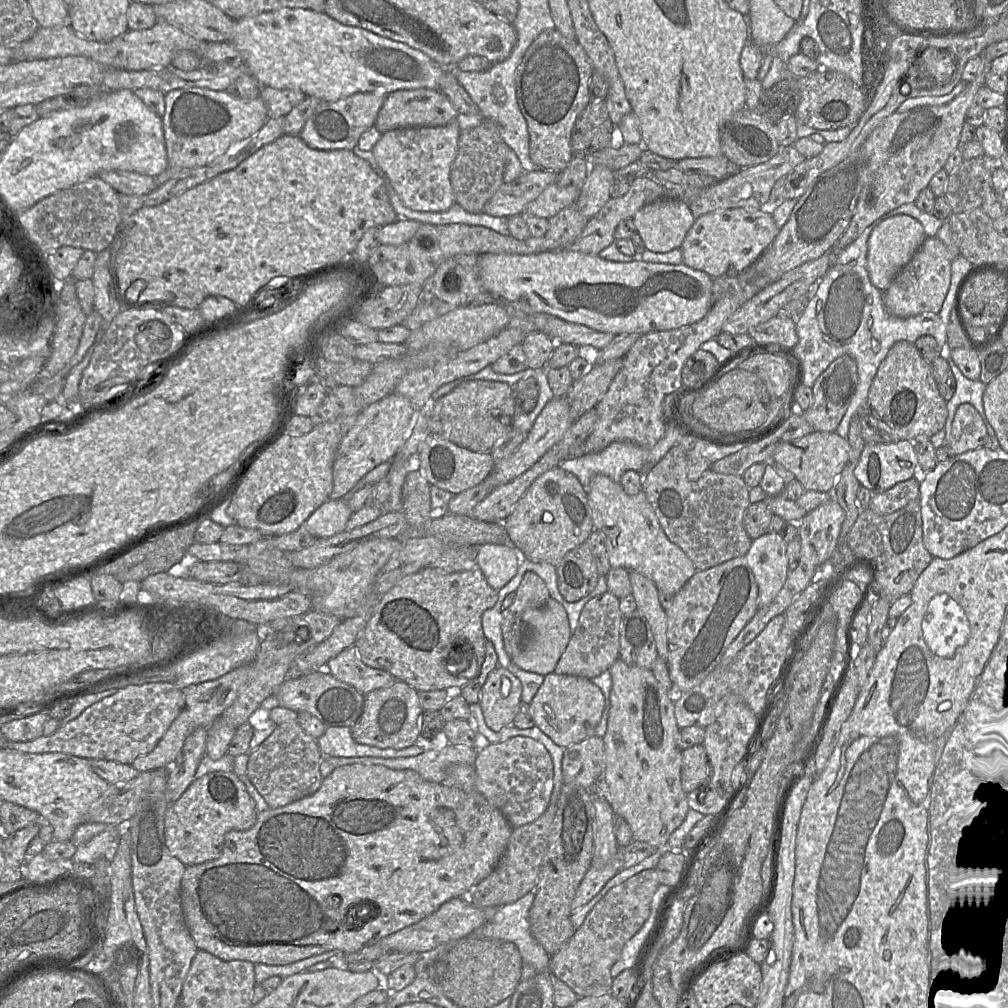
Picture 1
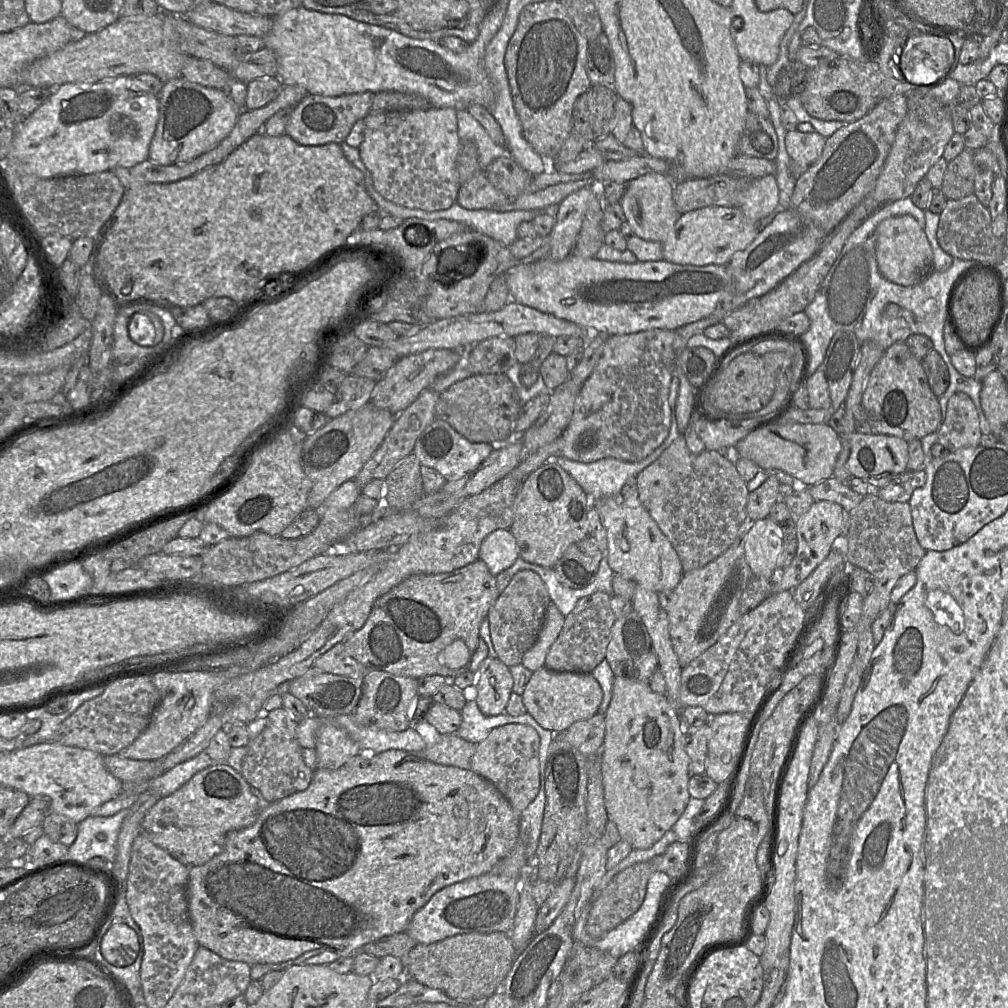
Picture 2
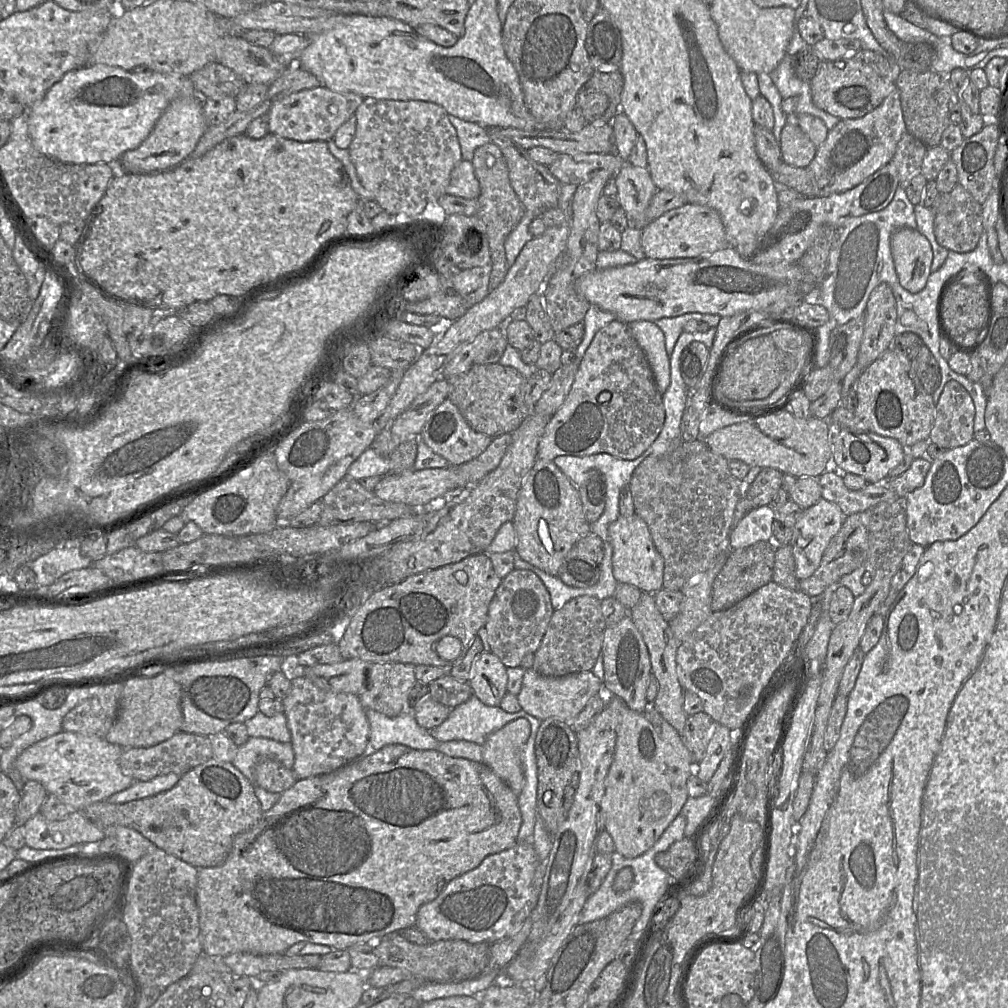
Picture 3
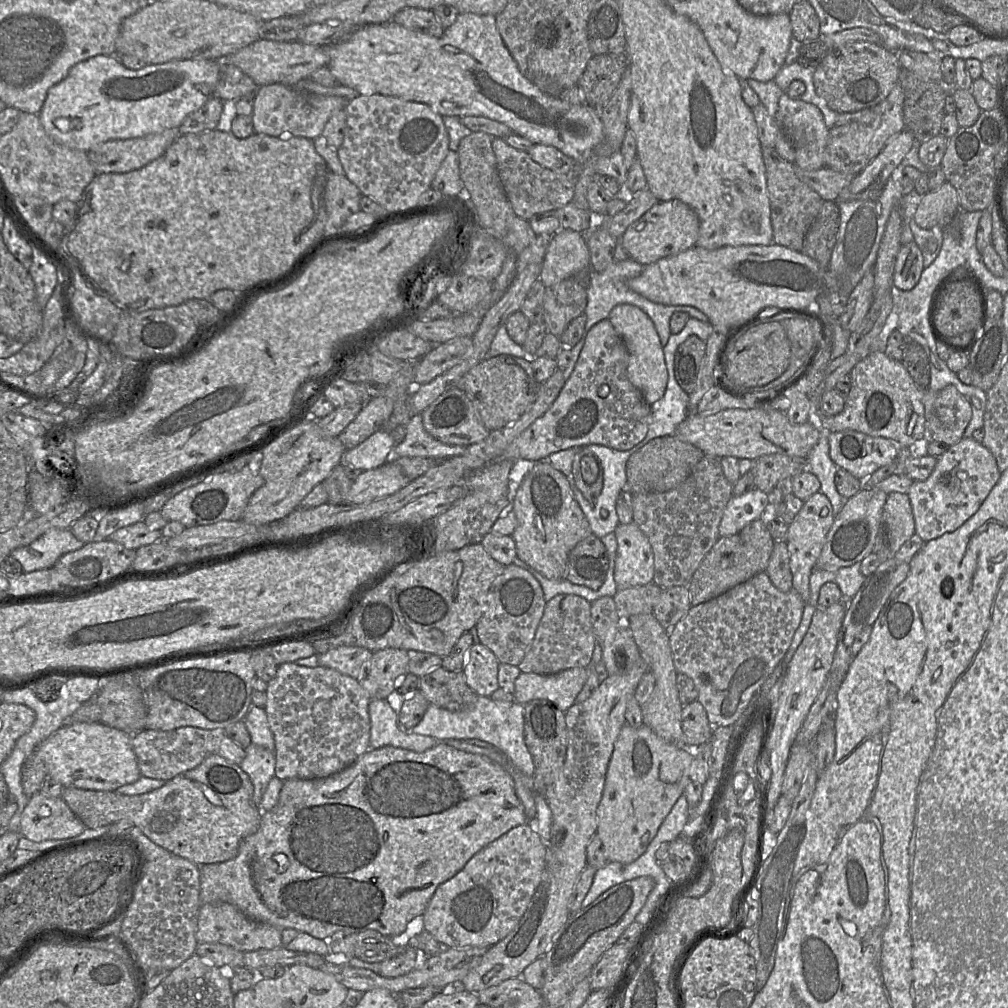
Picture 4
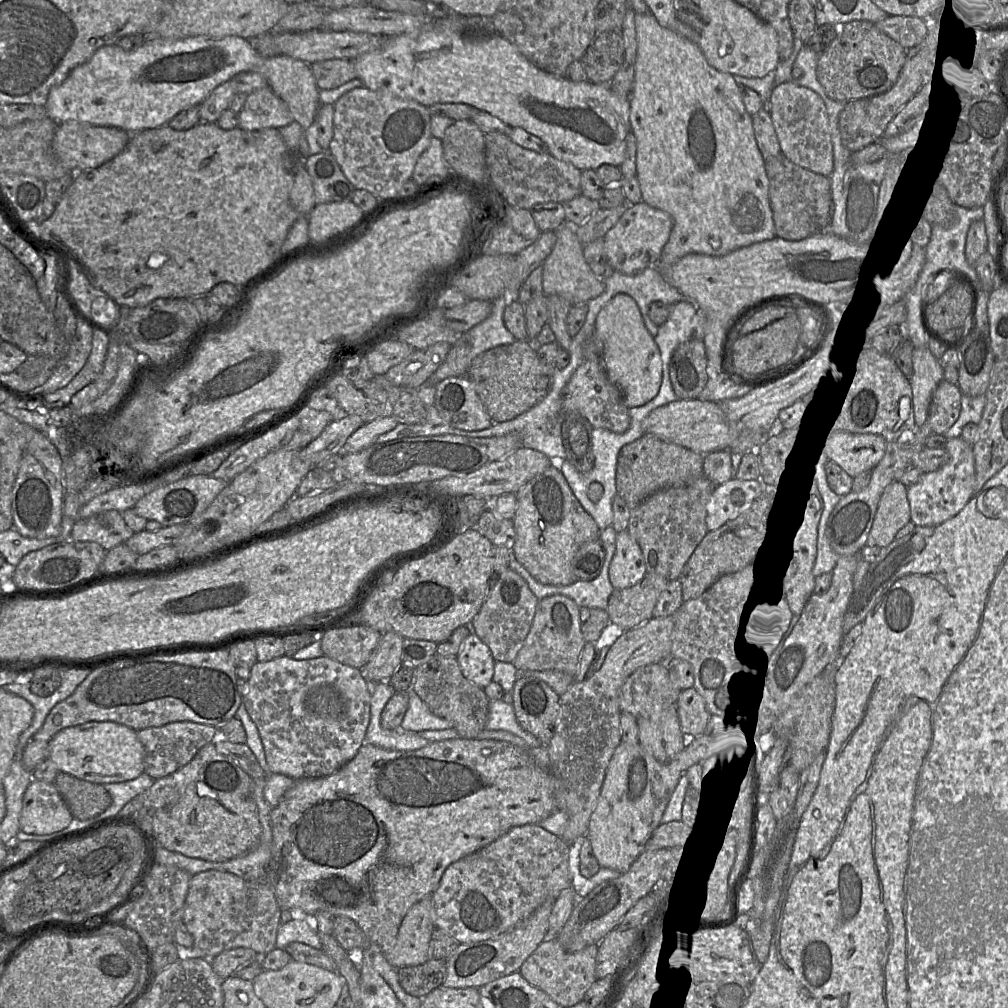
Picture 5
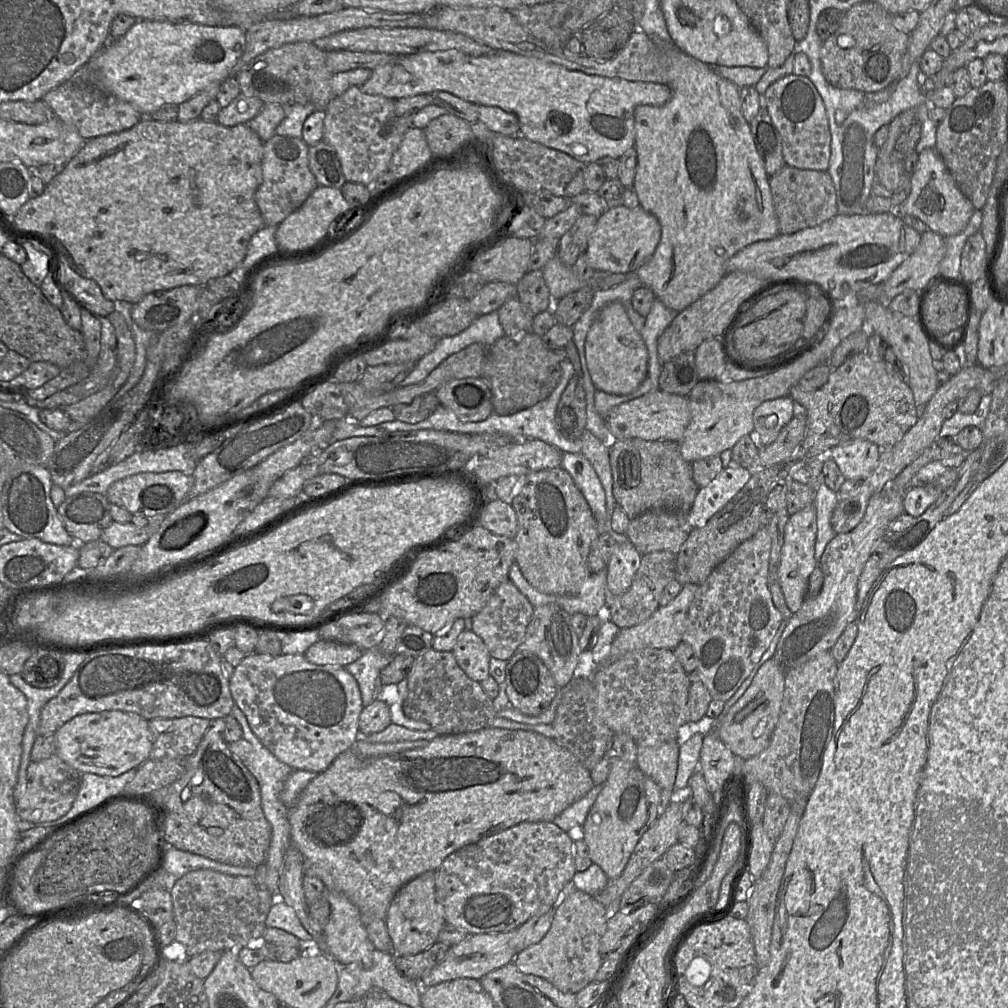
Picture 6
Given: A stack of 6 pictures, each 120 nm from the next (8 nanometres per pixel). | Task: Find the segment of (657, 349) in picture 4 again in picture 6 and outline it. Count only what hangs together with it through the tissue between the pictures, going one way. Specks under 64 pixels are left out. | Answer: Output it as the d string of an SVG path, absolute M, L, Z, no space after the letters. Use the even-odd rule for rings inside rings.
M611 302L600 311L586 337L585 357L595 388L605 393L627 395L635 391L646 378L648 371L646 344L620 302Z

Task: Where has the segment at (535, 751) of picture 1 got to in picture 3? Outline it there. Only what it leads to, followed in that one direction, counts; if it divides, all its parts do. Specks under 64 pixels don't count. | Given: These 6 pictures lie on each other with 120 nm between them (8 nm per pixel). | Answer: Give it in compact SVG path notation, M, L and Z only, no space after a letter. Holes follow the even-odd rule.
M518 718L490 734L481 745L482 763L516 795L521 793L525 783L522 753L530 732L530 723Z

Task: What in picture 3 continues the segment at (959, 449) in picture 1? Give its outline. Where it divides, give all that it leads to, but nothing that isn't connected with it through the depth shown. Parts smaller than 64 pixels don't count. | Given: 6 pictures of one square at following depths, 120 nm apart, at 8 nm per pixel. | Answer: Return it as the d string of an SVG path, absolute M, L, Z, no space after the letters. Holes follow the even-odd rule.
M957 381L946 383L935 404L935 418L929 442L947 450L963 446L974 438L975 406L970 394Z

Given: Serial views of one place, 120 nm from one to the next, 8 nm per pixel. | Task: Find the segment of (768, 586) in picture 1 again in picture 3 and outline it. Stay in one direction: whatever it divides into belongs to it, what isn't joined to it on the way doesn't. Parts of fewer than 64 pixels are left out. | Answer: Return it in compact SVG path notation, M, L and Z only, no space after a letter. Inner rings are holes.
M770 505L753 508L730 532L730 548L740 549L760 541L773 540L774 520L774 512Z

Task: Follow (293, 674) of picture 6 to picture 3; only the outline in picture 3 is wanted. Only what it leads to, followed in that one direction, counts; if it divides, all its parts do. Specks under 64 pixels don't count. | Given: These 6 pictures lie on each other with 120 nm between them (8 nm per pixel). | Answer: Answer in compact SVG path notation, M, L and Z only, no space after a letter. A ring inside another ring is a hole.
M298 676L290 682L291 688L288 695L280 701L283 704L283 714L286 717L291 734L290 744L294 752L292 771L297 779L332 773L369 751L370 726L366 716L366 709L361 705L359 695L324 690L305 676Z

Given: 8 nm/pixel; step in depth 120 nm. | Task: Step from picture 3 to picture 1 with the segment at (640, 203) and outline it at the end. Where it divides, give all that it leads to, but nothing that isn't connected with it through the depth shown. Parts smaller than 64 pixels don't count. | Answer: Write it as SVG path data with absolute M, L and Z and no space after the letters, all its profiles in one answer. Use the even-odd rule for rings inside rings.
M671 198L644 206L632 220L646 249L655 253L680 249L695 222L688 205Z

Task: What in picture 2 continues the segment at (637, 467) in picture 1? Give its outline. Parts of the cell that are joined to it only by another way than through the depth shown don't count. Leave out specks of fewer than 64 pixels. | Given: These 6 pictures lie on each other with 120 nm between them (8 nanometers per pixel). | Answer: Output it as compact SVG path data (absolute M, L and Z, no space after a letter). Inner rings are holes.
M676 355L676 364L673 370L672 381L669 388L668 404L671 412L671 424L667 437L649 455L637 462L628 462L613 457L603 458L590 463L577 462L565 457L556 456L553 460L581 486L590 500L599 500L605 497L619 497L621 489L628 478L636 477L644 468L653 463L661 453L668 448L671 443L679 436L676 420L676 401L679 389L679 355Z

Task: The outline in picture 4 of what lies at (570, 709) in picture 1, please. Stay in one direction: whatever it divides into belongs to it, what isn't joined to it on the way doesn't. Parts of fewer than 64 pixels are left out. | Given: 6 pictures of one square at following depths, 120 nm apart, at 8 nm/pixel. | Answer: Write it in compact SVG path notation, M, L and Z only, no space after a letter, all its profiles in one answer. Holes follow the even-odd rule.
M571 668L556 674L523 673L515 681L514 698L521 705L532 700L546 700L562 712L566 712L575 702L587 680L586 668Z

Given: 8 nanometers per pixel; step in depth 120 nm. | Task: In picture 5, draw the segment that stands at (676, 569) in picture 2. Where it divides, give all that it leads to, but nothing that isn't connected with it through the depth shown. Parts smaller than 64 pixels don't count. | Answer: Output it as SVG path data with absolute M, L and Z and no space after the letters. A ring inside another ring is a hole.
M628 531L616 535L616 551L610 564L609 577L616 590L623 590L639 583L647 573L639 544Z

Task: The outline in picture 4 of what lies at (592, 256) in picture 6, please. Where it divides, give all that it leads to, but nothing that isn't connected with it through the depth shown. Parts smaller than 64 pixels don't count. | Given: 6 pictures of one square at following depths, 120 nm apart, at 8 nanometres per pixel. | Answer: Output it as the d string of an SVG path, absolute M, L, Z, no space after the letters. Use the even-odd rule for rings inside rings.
M679 200L659 202L633 222L619 239L629 258L647 266L662 258L696 246L699 219L695 211Z

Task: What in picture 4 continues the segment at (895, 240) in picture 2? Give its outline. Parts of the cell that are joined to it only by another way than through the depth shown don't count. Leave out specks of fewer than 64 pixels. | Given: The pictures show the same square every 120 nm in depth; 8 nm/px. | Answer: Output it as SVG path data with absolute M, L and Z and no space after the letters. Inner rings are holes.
M914 241L901 245L895 261L894 286L901 290L913 289L923 270L923 254L918 245Z

